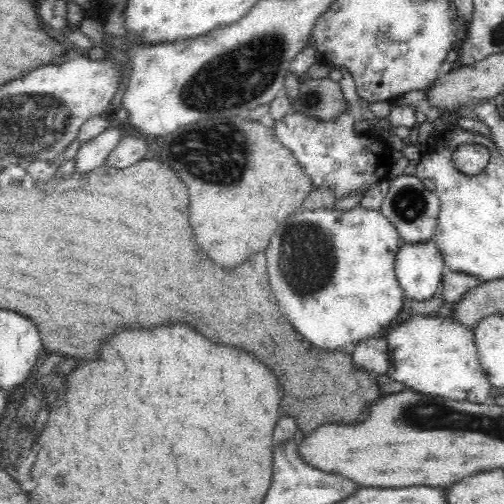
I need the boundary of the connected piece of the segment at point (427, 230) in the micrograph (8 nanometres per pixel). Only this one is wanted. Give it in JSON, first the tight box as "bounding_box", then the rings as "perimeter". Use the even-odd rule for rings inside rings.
{"bounding_box":[380,173,439,243],"perimeter":[[[404,173],[389,181],[389,191],[380,206],[381,213],[396,227],[399,238],[406,243],[429,241],[438,224],[439,210],[438,197],[424,186],[422,180]]]}

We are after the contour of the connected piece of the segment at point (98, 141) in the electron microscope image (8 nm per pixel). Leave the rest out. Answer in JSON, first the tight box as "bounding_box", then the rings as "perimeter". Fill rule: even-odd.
{"bounding_box":[74,125,125,173],"perimeter":[[[112,125],[93,139],[81,144],[74,157],[75,173],[92,172],[92,170],[102,166],[125,133],[122,125]]]}

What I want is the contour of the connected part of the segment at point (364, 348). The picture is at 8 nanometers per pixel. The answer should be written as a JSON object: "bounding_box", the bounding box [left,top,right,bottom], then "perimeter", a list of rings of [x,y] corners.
{"bounding_box":[350,312,491,404],"perimeter":[[[446,312],[438,316],[412,316],[392,326],[385,337],[362,339],[350,351],[356,367],[376,375],[387,374],[410,390],[476,404],[491,398],[491,386],[480,368],[473,331]]]}

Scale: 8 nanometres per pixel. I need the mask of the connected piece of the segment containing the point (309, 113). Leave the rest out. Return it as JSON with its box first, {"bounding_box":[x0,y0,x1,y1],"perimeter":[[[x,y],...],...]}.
{"bounding_box":[291,78,350,120],"perimeter":[[[330,78],[303,79],[296,99],[291,99],[293,113],[321,120],[334,120],[350,112],[338,82]]]}

